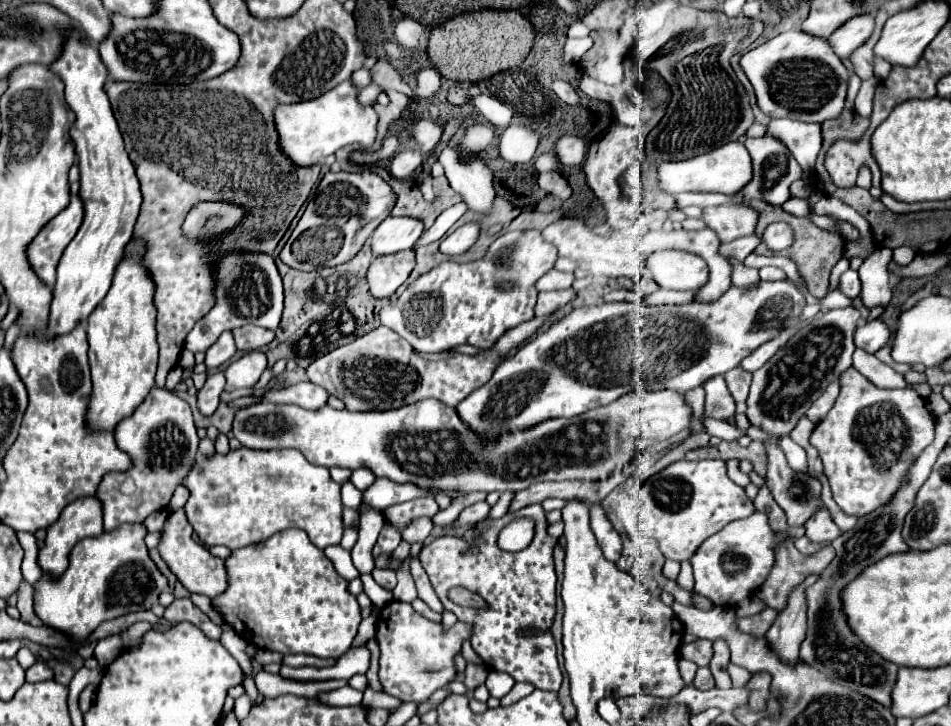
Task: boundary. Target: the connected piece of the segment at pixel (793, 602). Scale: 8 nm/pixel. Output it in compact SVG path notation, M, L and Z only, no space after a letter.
M809 575L803 585L799 585L791 597L785 611L781 611L765 633L769 646L779 658L789 665L799 663L799 647L807 637L807 617L805 617L805 587L815 581L815 575Z

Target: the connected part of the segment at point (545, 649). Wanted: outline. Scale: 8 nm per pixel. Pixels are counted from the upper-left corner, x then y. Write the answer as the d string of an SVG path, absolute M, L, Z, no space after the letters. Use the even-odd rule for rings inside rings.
M539 503L527 505L515 513L511 511L499 519L487 519L479 523L475 527L479 535L473 541L465 541L465 537L459 535L437 537L421 549L419 559L443 607L453 611L457 619L473 625L471 645L491 669L509 673L517 683L531 683L535 689L559 691L563 675L557 663L555 641L549 631L555 617L557 575L553 567L553 549L557 545L557 539L547 533L547 527L549 523L545 519L543 507ZM523 513L535 519L535 541L521 553L499 551L497 535L501 527ZM457 585L481 595L487 607L469 609L455 605L447 597L447 591ZM529 629L539 629L539 633L529 635Z

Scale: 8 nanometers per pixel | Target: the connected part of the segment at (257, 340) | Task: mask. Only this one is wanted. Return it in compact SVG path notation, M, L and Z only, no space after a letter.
M245 325L239 329L233 329L233 337L235 337L235 345L239 351L253 351L271 343L275 333L257 325Z

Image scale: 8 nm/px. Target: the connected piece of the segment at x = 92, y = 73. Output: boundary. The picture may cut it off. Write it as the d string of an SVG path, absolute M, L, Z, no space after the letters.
M83 33L83 39L67 39L63 55L59 55L49 69L65 83L65 103L75 113L75 123L71 125L69 135L79 159L79 197L85 209L83 223L67 245L57 267L57 283L53 287L51 315L45 331L47 335L63 335L75 329L77 321L87 319L107 295L117 263L121 263L125 245L133 235L133 225L141 207L141 193L107 93L103 91L107 67L87 35Z

